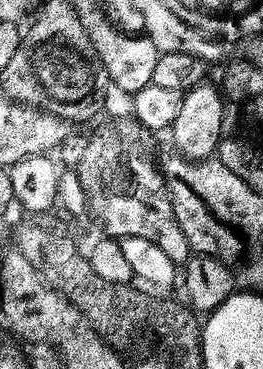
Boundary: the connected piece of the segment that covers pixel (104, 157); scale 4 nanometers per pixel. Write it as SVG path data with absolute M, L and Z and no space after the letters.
M129 116L90 138L78 173L87 188L89 211L92 216L96 215L97 222L108 231L105 233L109 237L121 241L146 239L164 250L177 266L184 266L192 260L194 253L182 226L176 221L167 179L151 159L154 146L148 137L148 129Z

